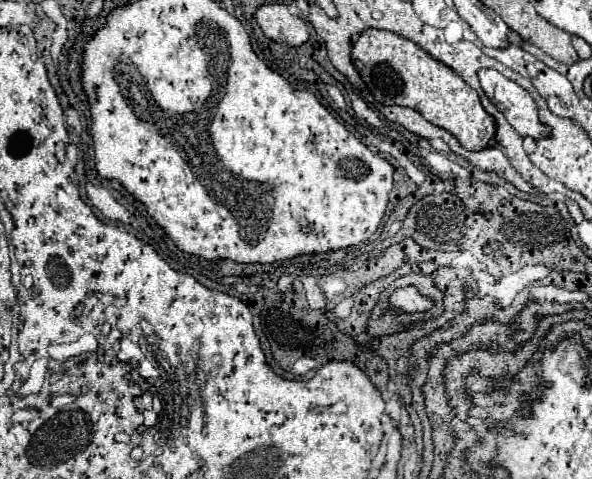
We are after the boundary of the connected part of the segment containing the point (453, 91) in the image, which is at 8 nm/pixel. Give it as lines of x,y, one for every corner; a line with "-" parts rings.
366,29
352,49
352,63
376,101
416,109
426,121
450,131
462,147
482,151
496,135
496,119
484,111
478,93
458,73
436,61
414,41
390,31

